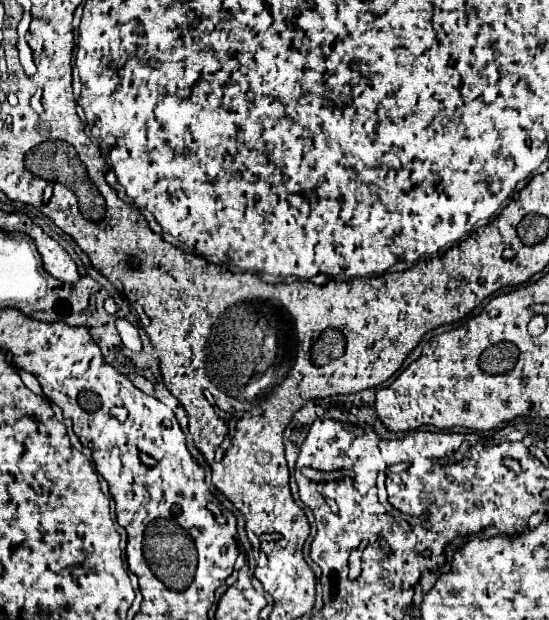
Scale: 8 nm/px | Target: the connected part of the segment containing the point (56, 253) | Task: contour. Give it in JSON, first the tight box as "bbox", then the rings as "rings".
{"bbox":[26,219,80,283],"rings":[[[30,219],[26,223],[26,233],[36,241],[36,247],[42,255],[42,263],[44,263],[44,269],[64,281],[64,283],[78,283],[80,275],[78,275],[78,269],[76,269],[76,263],[72,261],[72,257],[50,237],[46,235],[38,225],[34,225]]]}

